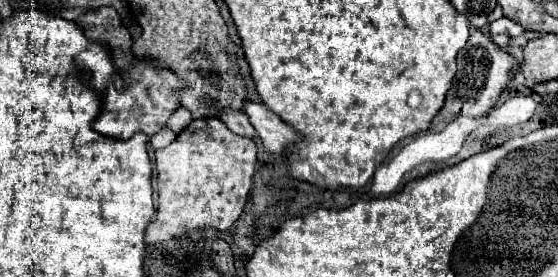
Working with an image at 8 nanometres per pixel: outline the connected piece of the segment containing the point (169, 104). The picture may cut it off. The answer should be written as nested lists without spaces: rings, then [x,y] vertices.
[[[139,61],[135,69],[129,73],[119,71],[119,75],[125,79],[127,89],[121,93],[113,85],[107,87],[105,91],[105,105],[99,117],[93,123],[93,129],[99,131],[101,135],[117,137],[117,139],[129,139],[133,133],[143,131],[145,135],[155,135],[159,125],[165,125],[171,111],[179,107],[179,101],[175,97],[175,89],[181,87],[181,79],[171,75],[171,71],[165,69],[155,69],[149,67],[147,61]]]

